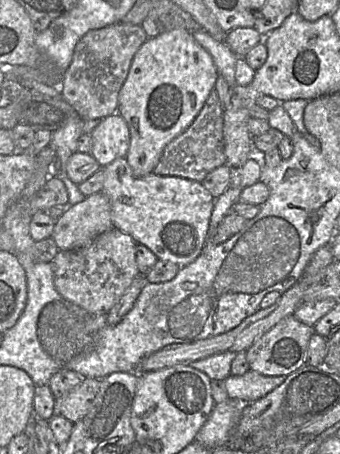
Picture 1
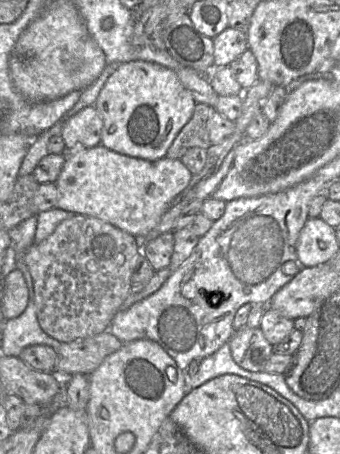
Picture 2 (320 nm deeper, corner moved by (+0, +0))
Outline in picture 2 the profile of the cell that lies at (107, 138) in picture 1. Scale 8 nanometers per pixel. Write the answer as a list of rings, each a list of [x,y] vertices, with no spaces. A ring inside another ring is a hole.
[[[93,105],[84,107],[74,115],[62,120],[60,136],[66,149],[101,145],[103,120]]]

